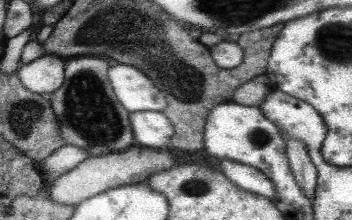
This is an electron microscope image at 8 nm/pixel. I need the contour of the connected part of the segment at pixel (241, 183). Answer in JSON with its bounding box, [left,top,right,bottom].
[219,158,276,200]

